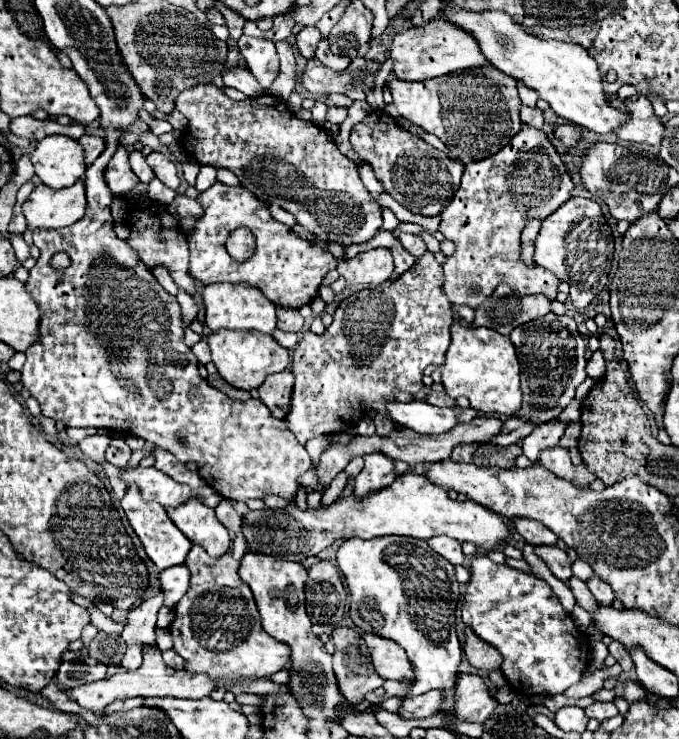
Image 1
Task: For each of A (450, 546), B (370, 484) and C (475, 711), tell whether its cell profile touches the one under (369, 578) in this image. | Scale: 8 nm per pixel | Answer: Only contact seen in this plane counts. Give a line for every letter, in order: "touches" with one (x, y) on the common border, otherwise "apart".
A: touches (439, 554)
B: apart
C: touches (454, 695)

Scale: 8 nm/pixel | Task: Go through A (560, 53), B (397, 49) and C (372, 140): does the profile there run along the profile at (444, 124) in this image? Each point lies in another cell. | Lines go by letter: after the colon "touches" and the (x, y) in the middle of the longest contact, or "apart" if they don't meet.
A: touches (504, 74)
B: touches (441, 75)
C: touches (460, 161)

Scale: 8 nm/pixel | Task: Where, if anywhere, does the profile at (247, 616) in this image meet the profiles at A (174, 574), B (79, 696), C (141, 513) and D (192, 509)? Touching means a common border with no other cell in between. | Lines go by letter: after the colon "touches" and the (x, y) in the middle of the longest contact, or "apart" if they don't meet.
A: touches (187, 587)
B: touches (203, 674)
C: touches (186, 554)
D: touches (204, 549)

